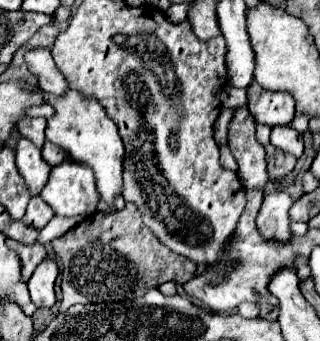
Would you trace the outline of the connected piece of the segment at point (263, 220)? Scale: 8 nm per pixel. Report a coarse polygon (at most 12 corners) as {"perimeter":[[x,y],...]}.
{"perimeter":[[267,192],[255,226],[263,238],[289,240],[293,200]]}

